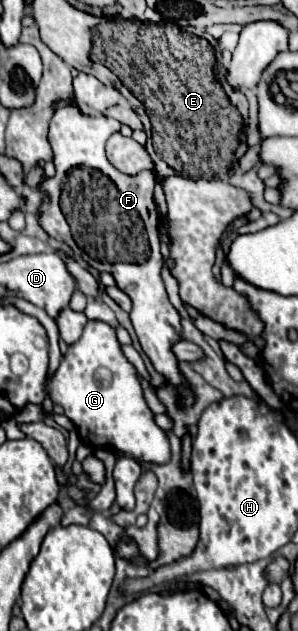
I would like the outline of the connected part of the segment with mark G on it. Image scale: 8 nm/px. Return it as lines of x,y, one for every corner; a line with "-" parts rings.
92,320
86,324
82,338
68,348
54,378
46,384
46,392
64,408
64,414
76,424
88,448
110,448
134,454
146,462
168,462
170,444
166,432
154,424
154,414
144,402
136,370
124,358
116,332
108,324

